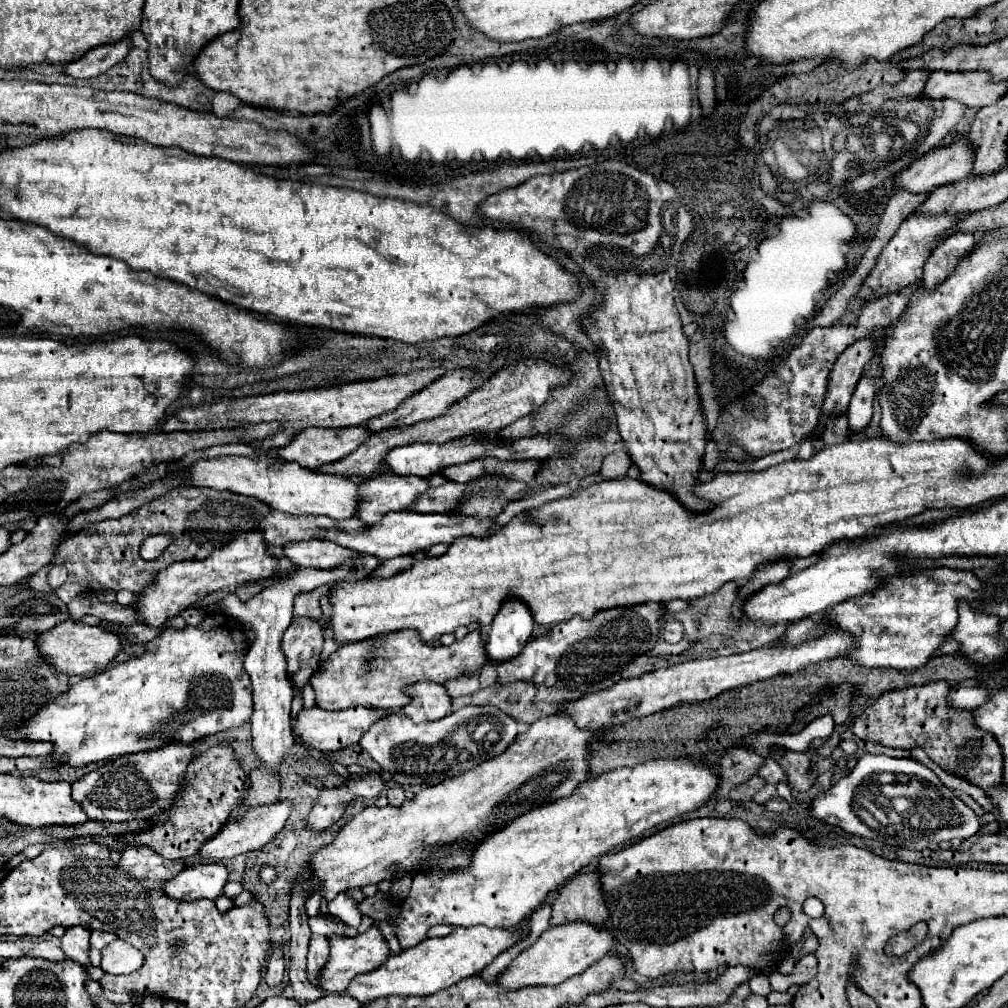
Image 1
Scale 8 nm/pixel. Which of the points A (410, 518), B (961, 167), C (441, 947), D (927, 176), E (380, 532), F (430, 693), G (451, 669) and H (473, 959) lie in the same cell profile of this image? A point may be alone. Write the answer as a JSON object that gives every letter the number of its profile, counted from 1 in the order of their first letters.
{"A":1,"B":2,"C":3,"D":2,"E":1,"F":4,"G":5,"H":3}

